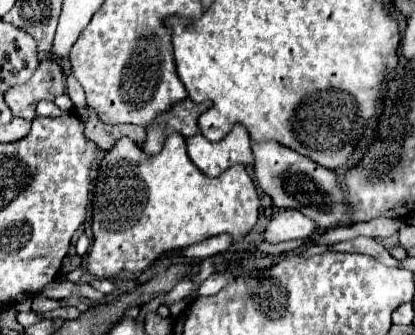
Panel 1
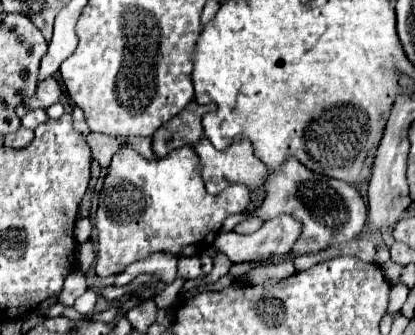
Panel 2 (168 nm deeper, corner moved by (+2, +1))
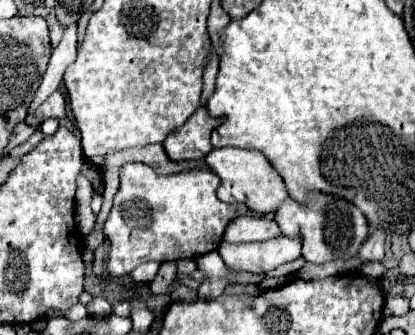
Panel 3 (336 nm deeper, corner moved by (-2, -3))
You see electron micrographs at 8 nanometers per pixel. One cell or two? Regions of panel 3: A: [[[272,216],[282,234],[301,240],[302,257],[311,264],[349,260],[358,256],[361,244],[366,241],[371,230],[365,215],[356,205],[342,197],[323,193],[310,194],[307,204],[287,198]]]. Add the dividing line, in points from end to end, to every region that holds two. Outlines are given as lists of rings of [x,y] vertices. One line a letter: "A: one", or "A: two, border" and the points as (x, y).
A: one

